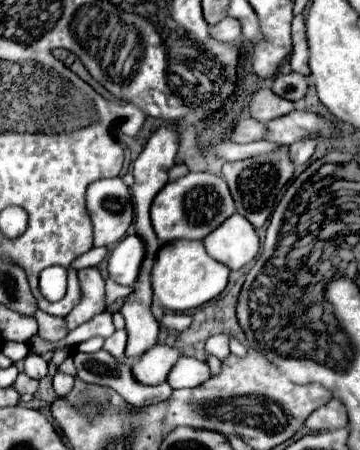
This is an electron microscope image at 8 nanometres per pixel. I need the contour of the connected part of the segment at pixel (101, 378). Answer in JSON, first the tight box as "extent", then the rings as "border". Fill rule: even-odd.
{"extent":[73,350,173,406],"border":[[[99,350],[95,354],[79,352],[79,356],[73,356],[73,362],[75,362],[75,368],[83,382],[109,386],[115,392],[119,392],[125,398],[125,402],[129,402],[133,406],[157,404],[157,402],[165,400],[165,396],[169,396],[169,392],[173,392],[173,388],[167,382],[157,384],[157,386],[147,386],[147,384],[133,380],[135,376],[131,372],[131,366],[113,358],[105,350]]]}

